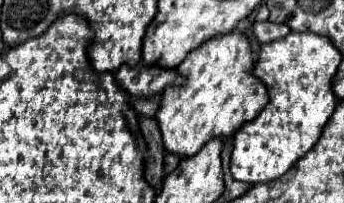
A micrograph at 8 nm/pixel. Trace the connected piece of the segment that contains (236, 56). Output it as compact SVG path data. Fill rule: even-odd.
M241 32L211 38L197 50L193 50L179 66L179 74L187 82L183 86L167 86L163 90L161 106L155 120L161 130L163 150L167 154L191 158L211 138L229 138L239 126L251 122L259 110L269 102L269 94L263 82L251 74L253 58L251 48Z

